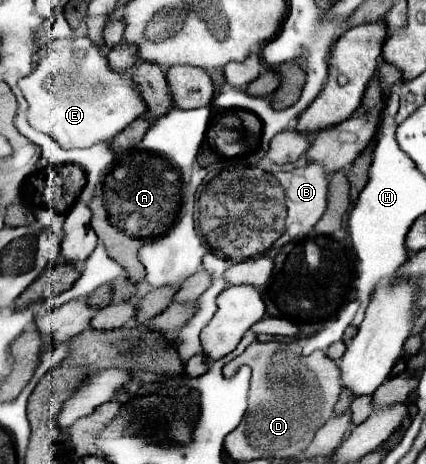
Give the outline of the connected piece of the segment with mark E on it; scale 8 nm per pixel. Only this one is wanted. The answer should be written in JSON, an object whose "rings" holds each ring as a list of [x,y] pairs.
{"rings":[[[75,35],[49,43],[33,75],[21,79],[19,87],[29,101],[31,125],[51,135],[61,147],[71,149],[111,143],[117,133],[147,111],[131,77],[133,69],[113,71],[99,45],[87,35]]]}

